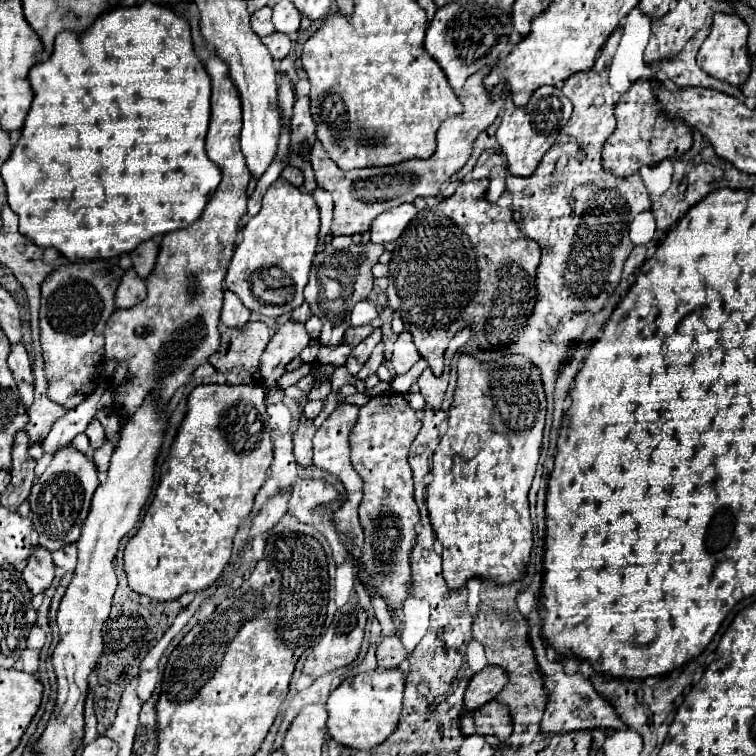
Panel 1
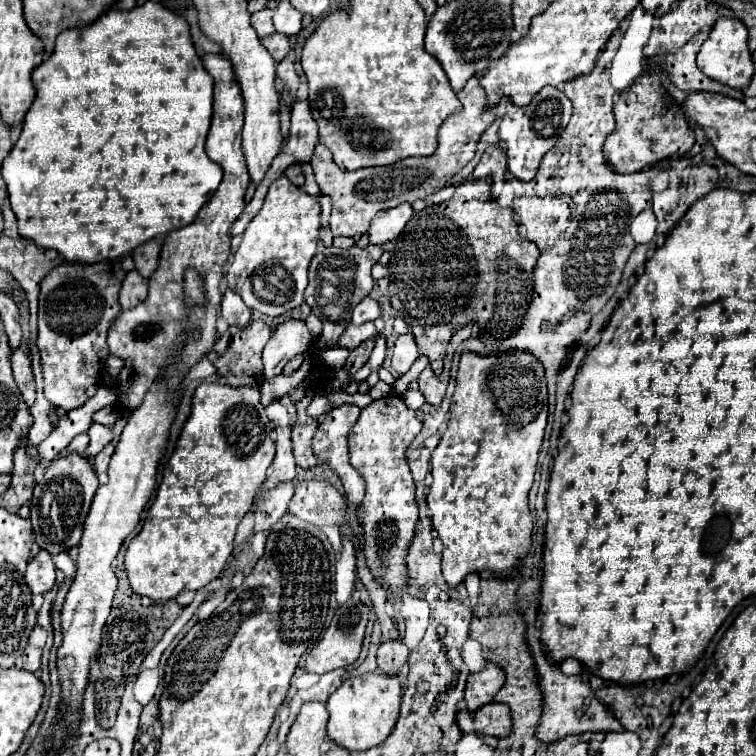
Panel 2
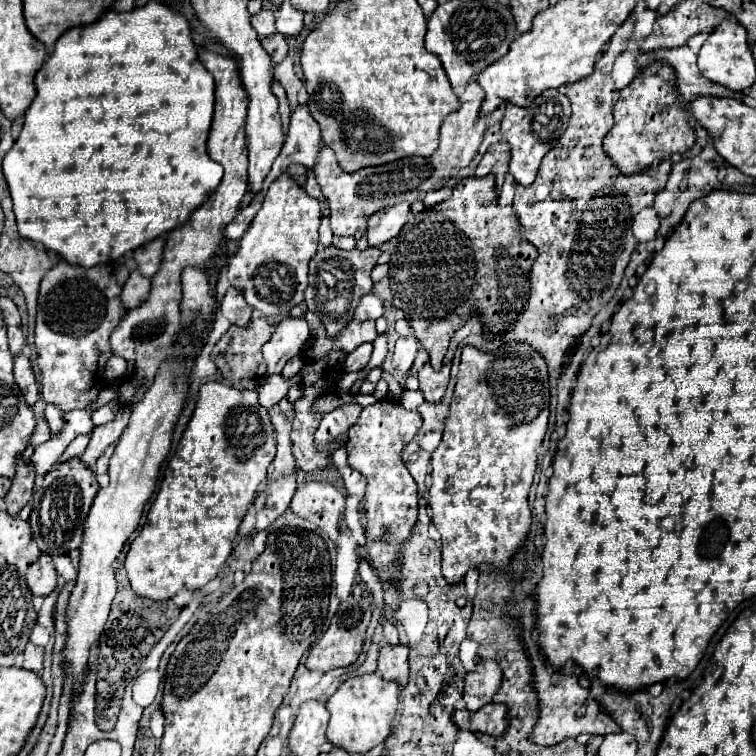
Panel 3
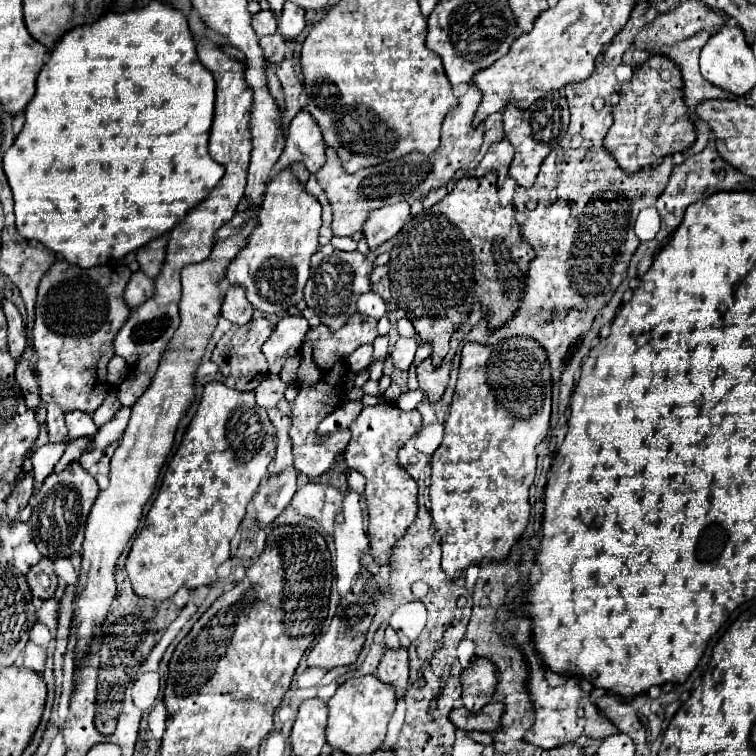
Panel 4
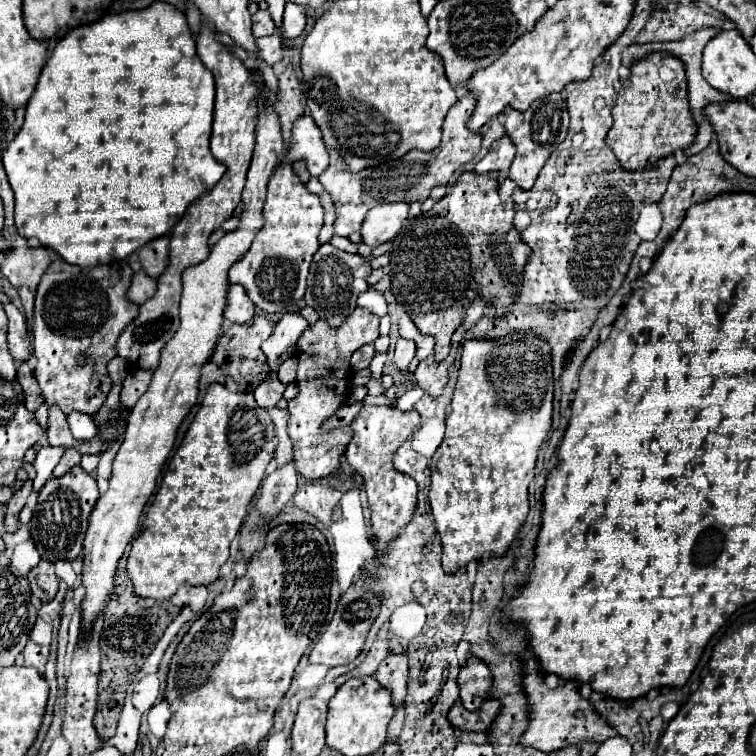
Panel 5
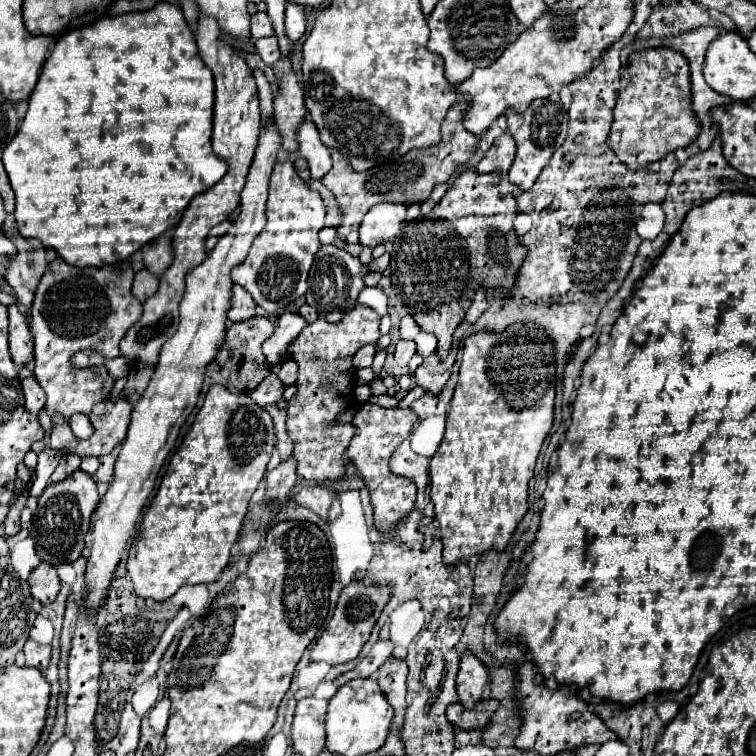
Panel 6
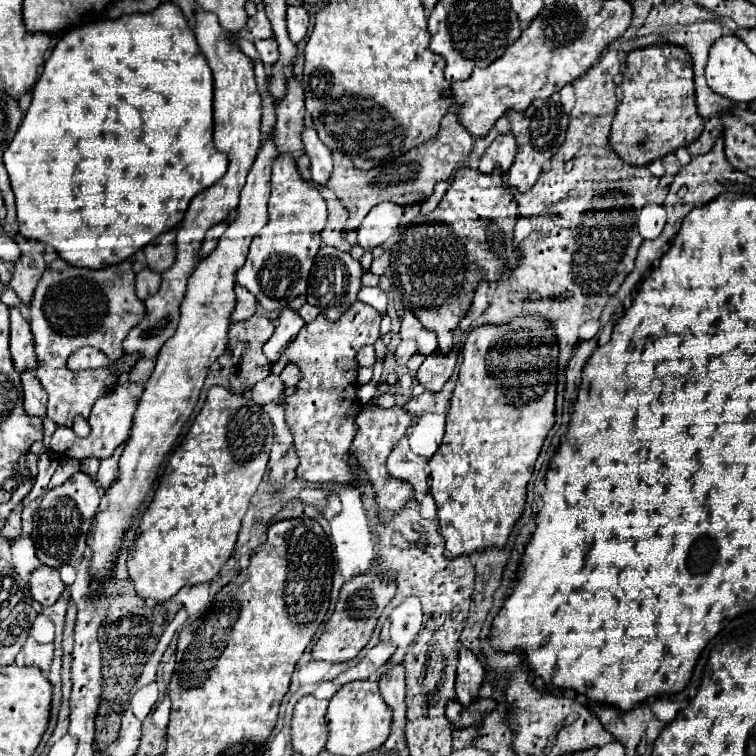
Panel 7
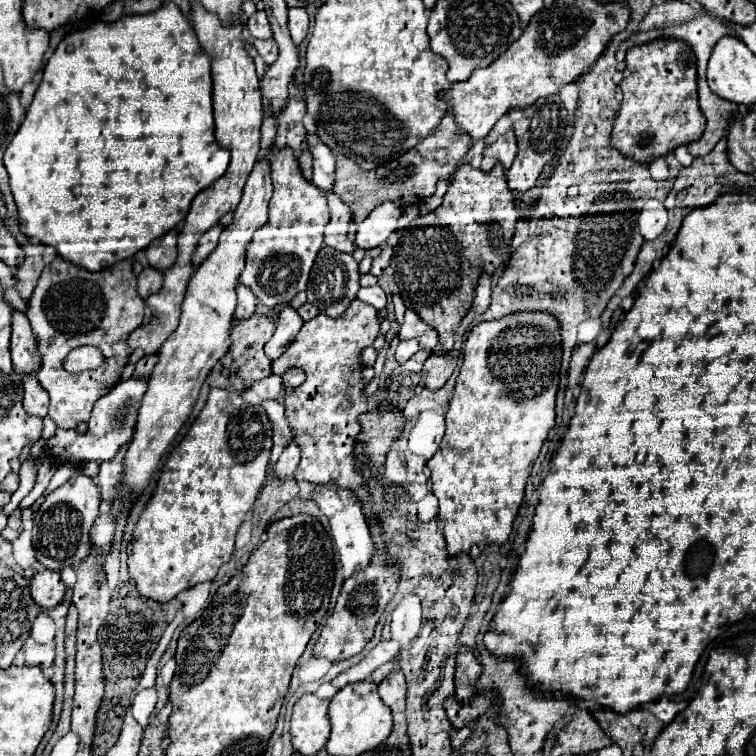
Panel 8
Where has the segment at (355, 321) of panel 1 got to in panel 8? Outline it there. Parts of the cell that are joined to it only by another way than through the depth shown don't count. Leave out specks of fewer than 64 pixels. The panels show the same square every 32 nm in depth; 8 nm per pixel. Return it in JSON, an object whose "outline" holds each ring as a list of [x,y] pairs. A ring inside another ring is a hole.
{"outline":[[[372,286],[372,288],[360,288],[358,292],[358,300],[374,306],[376,310],[384,310],[386,308],[386,294],[380,286]]]}

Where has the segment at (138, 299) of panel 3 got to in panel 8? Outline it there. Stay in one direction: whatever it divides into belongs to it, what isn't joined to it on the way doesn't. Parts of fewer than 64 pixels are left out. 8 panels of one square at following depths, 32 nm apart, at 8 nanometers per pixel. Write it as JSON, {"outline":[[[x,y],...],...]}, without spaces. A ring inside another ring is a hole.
{"outline":[[[146,266],[140,274],[138,274],[138,292],[140,298],[146,300],[150,294],[156,294],[162,288],[162,274],[150,266]]]}

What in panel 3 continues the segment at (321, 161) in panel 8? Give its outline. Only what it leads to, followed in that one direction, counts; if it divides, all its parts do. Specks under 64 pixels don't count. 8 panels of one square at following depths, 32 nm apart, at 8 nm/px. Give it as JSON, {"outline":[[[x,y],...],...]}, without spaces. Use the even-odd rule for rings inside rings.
{"outline":[[[298,104],[296,106],[296,110],[292,112],[292,120],[290,120],[290,130],[288,130],[288,138],[286,138],[286,142],[284,142],[284,146],[282,146],[282,152],[280,152],[280,156],[274,160],[274,164],[272,164],[272,170],[268,172],[268,176],[266,176],[266,180],[264,180],[264,184],[262,184],[262,190],[254,196],[254,200],[246,206],[246,220],[236,220],[236,222],[232,222],[230,226],[228,226],[228,238],[240,238],[244,232],[246,232],[246,228],[248,228],[248,224],[252,222],[252,218],[256,216],[256,212],[260,210],[260,206],[262,206],[262,200],[264,200],[264,196],[266,196],[266,190],[268,190],[268,186],[282,174],[282,172],[286,172],[286,168],[292,164],[292,162],[296,162],[296,164],[304,164],[304,166],[308,166],[308,168],[312,168],[314,164],[316,164],[316,156],[318,156],[318,148],[320,148],[320,128],[318,128],[318,124],[316,124],[316,120],[312,118],[312,114],[308,112],[308,106],[306,104]]]}

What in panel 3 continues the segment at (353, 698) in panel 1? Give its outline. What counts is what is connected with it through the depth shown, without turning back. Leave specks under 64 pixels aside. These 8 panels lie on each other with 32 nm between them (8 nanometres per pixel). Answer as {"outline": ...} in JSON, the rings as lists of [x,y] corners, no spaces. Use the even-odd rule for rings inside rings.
{"outline":[[[378,672],[348,678],[326,702],[330,712],[326,738],[338,748],[346,752],[366,754],[370,748],[382,744],[390,734],[390,724],[398,710],[400,686],[392,680],[384,680]]]}

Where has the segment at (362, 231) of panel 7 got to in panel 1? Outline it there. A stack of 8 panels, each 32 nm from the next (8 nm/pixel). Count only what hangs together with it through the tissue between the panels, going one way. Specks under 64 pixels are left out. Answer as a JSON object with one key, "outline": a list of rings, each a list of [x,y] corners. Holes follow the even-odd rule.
{"outline":[[[402,204],[398,208],[390,208],[388,212],[382,212],[374,222],[372,222],[372,242],[374,244],[386,244],[396,240],[404,228],[408,226],[408,222],[416,216],[416,206],[414,204]]]}

